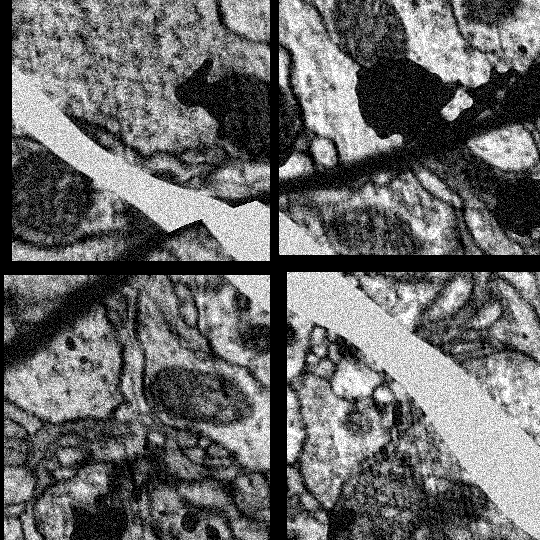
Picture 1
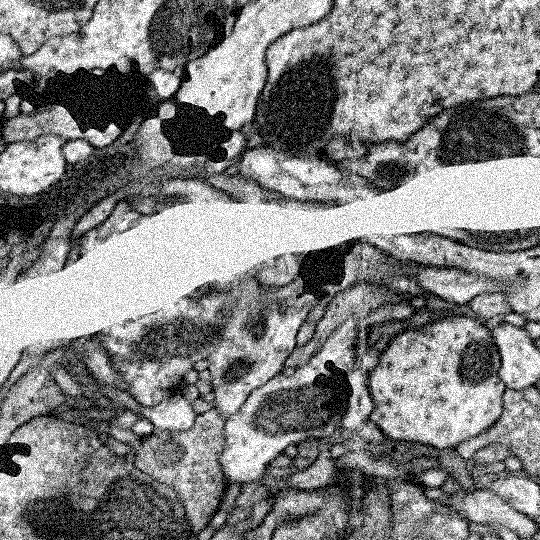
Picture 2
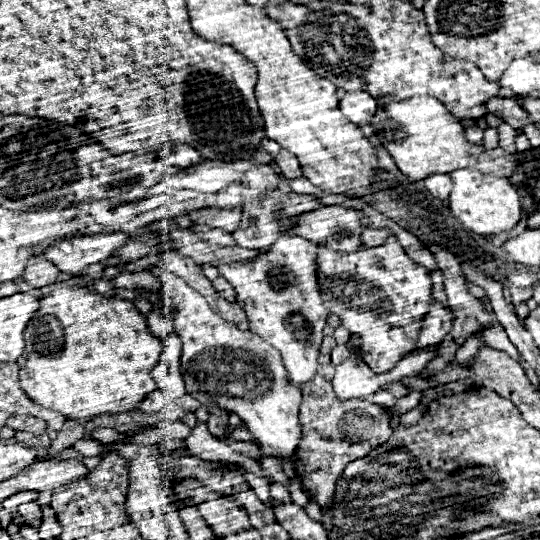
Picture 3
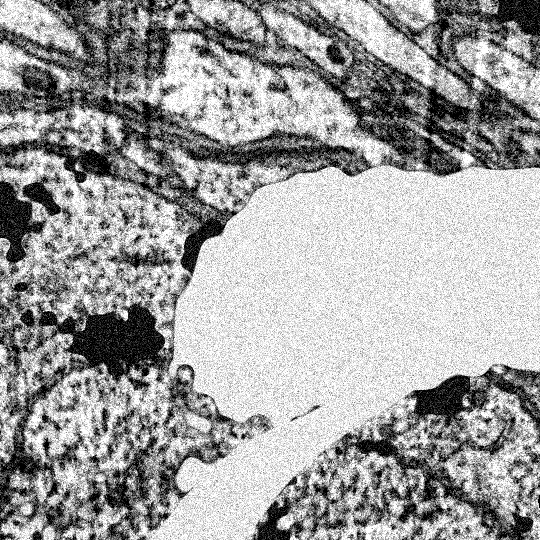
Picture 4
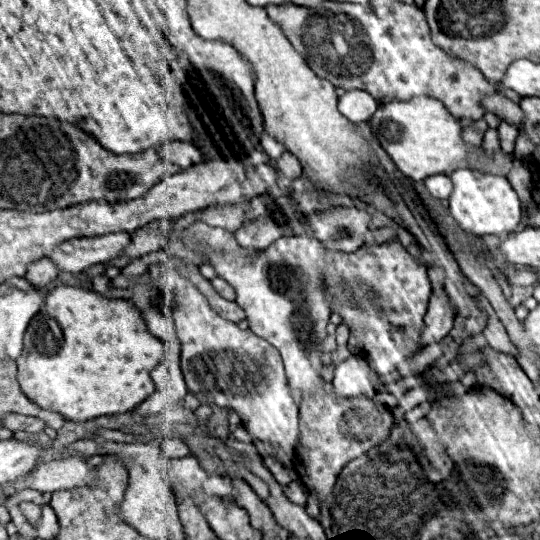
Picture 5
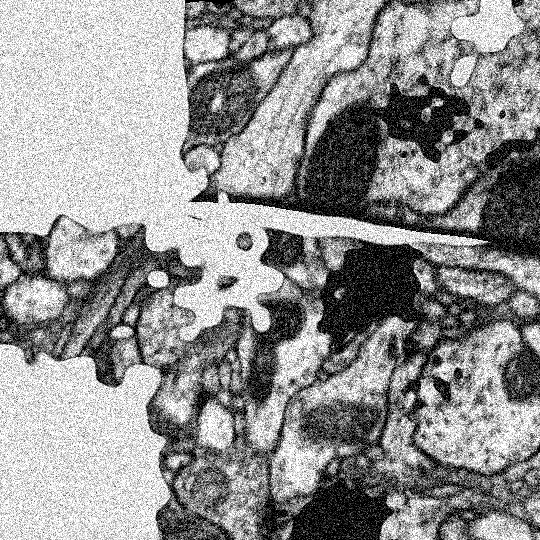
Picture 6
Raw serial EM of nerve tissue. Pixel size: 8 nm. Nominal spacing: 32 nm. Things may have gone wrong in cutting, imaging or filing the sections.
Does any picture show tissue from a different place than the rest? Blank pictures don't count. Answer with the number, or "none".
4

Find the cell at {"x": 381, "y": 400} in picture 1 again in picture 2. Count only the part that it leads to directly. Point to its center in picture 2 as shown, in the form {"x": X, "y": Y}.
{"x": 142, "y": 428}

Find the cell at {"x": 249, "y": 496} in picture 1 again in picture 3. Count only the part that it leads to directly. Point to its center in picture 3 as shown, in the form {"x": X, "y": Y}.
{"x": 273, "y": 467}

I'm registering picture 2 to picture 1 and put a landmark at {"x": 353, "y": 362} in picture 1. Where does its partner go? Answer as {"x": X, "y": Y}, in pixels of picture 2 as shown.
{"x": 173, "y": 401}

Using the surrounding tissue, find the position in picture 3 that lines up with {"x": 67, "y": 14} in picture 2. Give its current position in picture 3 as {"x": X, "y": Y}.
{"x": 456, "y": 39}

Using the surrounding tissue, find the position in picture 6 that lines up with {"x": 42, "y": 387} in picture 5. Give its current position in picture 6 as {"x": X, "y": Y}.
{"x": 524, "y": 436}

